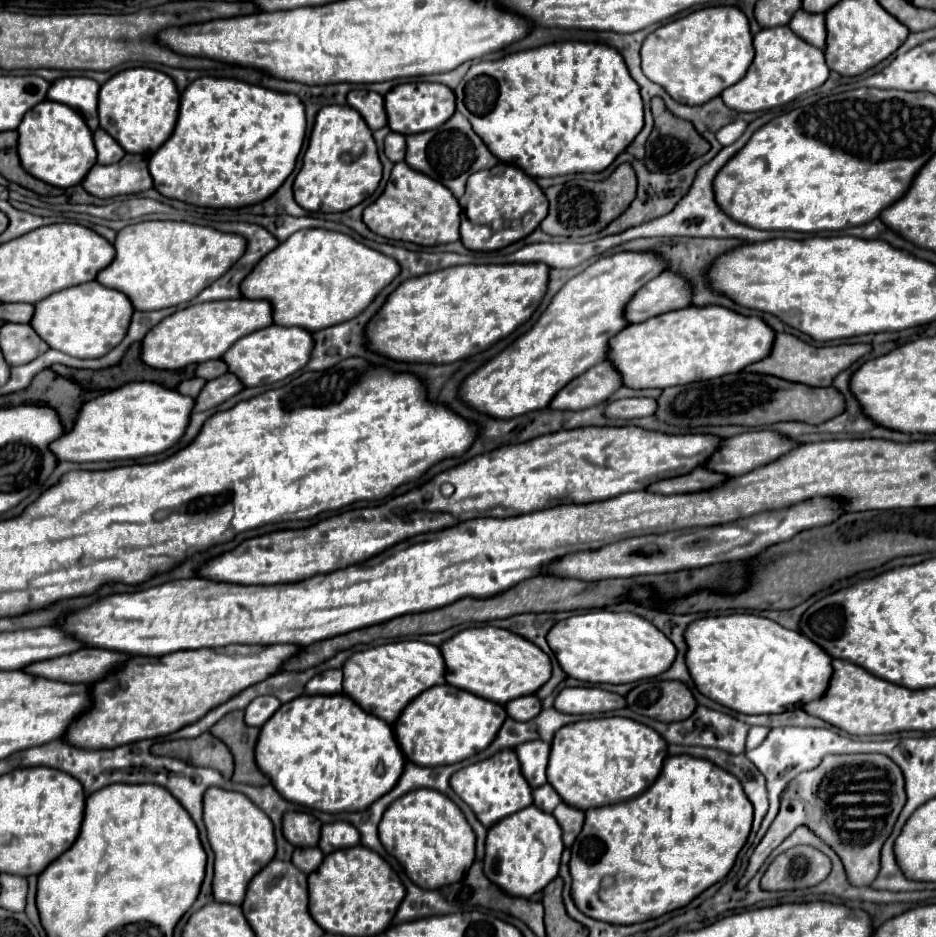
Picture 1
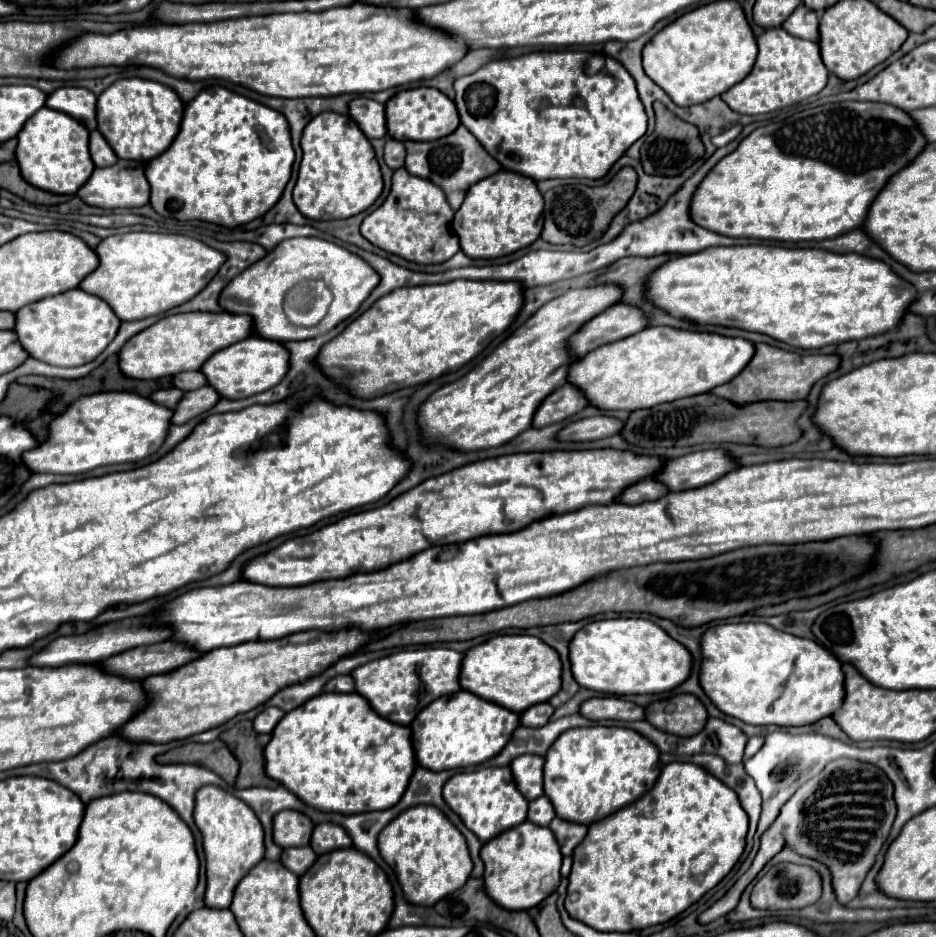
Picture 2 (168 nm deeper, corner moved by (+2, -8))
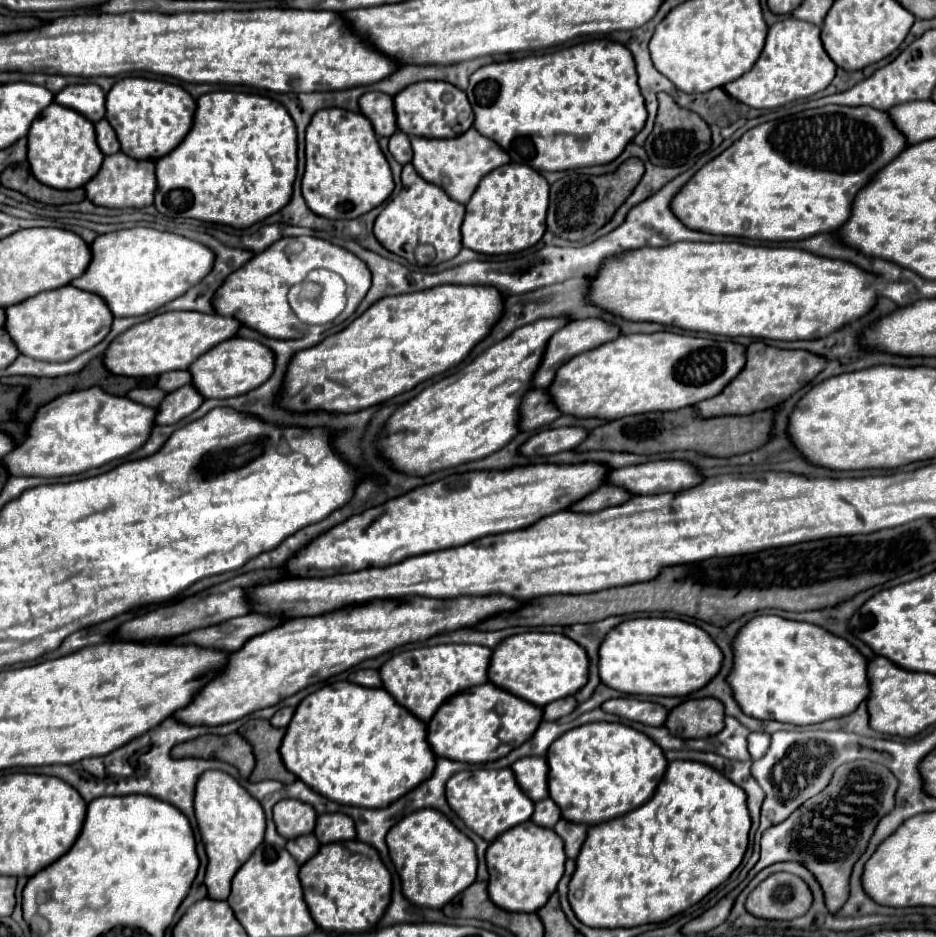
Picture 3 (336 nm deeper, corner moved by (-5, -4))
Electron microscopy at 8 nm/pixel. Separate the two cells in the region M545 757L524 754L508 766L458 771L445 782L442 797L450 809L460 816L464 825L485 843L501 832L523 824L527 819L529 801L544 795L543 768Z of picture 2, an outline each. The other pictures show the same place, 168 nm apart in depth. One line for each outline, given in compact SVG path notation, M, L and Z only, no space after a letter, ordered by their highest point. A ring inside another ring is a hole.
M524 754L510 763L510 769L519 792L526 800L532 801L544 795L543 768L545 757Z
M508 766L458 771L445 782L442 797L450 809L460 816L464 825L485 843L501 832L523 824L527 819L529 800L519 792Z

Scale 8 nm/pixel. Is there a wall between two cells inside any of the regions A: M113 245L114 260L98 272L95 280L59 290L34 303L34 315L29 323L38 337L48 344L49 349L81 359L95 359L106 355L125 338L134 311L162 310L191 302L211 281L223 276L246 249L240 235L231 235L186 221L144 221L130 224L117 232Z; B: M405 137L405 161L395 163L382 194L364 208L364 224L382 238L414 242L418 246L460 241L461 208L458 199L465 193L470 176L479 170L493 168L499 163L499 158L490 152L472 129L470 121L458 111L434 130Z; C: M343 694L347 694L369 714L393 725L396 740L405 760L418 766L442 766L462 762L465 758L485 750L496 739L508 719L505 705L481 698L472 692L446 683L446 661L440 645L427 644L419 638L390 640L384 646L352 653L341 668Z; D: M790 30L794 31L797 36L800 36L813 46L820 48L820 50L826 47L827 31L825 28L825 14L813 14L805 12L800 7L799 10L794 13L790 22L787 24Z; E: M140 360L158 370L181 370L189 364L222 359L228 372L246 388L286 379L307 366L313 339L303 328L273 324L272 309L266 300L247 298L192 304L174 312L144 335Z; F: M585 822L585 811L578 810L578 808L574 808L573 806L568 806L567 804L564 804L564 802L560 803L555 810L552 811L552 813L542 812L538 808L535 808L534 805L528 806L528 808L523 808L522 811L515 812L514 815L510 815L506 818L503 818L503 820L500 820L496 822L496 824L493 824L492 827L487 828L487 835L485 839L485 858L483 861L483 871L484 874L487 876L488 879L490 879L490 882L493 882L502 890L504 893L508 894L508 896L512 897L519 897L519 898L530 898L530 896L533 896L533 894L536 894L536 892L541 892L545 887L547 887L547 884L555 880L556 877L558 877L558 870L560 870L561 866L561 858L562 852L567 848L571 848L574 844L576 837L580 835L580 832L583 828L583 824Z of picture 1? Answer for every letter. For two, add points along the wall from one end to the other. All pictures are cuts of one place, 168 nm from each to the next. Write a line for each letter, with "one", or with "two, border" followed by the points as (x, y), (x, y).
A: two, border (95, 279), (124, 294), (134, 310)
B: two, border (405, 160), (410, 166), (437, 179), (457, 199)
C: two, border (445, 683), (433, 685), (422, 691), (392, 724)
D: one
E: two, border (272, 324), (256, 329), (238, 339), (221, 356), (222, 358)
F: two, border (552, 813), (560, 828), (564, 847)

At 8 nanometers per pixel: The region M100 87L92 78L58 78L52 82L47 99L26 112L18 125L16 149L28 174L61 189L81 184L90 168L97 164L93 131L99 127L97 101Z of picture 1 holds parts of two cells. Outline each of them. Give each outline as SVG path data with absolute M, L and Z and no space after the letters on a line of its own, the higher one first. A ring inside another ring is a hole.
M64 77L52 82L47 100L66 104L81 114L90 130L99 127L97 101L101 85L87 77Z
M43 100L22 117L18 125L17 153L28 174L46 184L68 189L81 184L90 168L97 164L93 131L76 110L50 100Z

